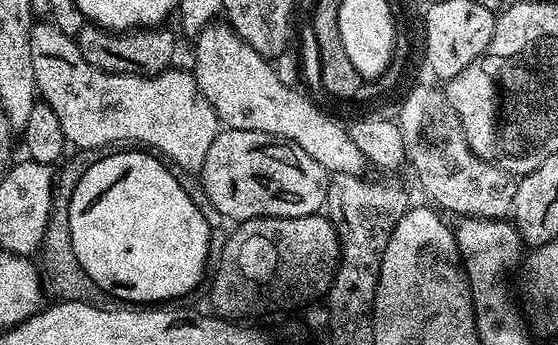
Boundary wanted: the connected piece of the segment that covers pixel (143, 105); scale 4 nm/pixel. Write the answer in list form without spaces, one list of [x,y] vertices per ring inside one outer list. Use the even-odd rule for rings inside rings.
[[[53,22],[45,23],[35,23],[30,30],[34,86],[37,95],[48,106],[52,106],[52,110],[56,110],[67,145],[74,147],[75,144],[75,149],[78,150],[102,150],[98,148],[105,144],[118,146],[121,145],[118,144],[121,140],[135,140],[138,143],[135,145],[157,150],[163,157],[170,156],[171,165],[179,164],[186,172],[201,173],[204,160],[208,158],[208,150],[218,137],[220,121],[216,110],[200,91],[197,81],[189,71],[167,70],[158,76],[129,76],[105,72],[92,66],[88,58],[84,58],[75,37],[64,34],[64,30],[57,28]]]

